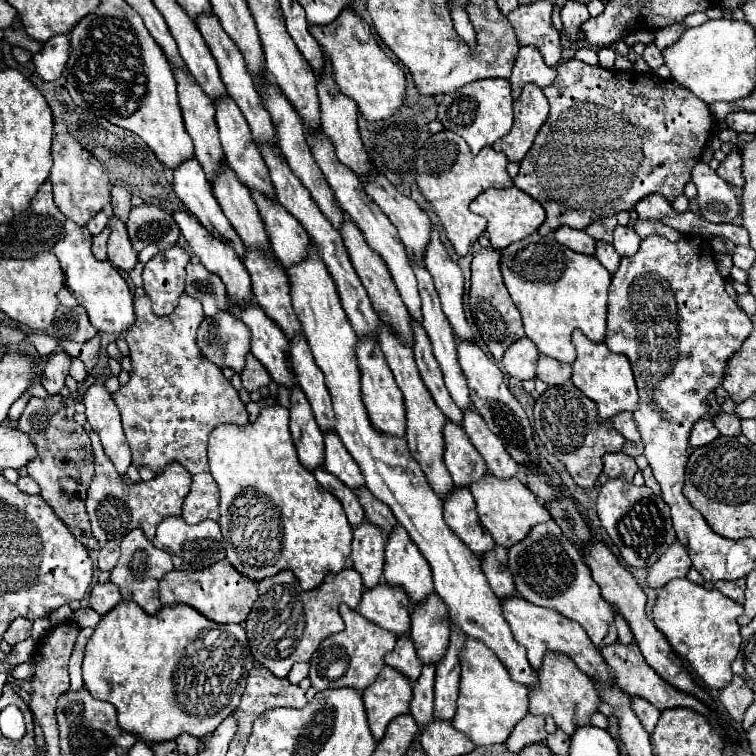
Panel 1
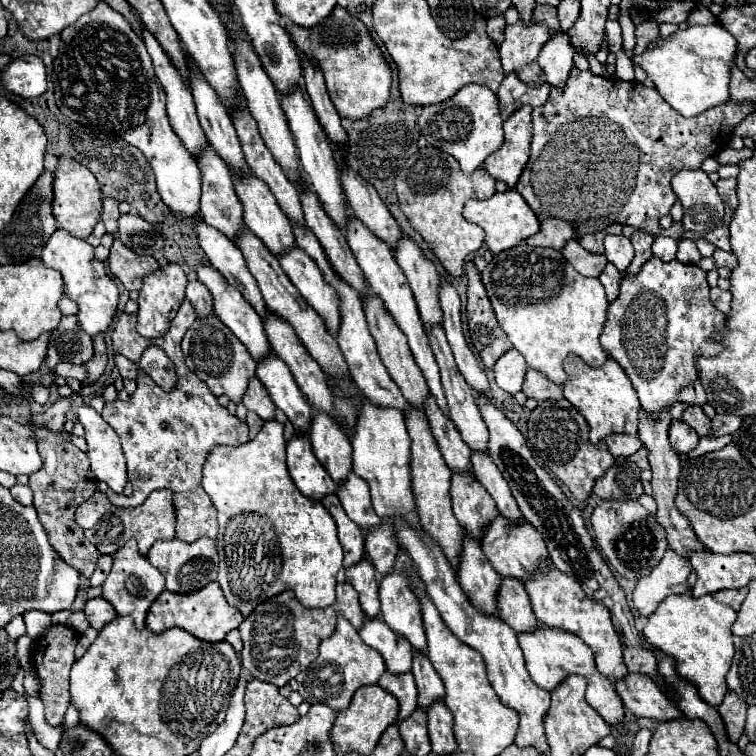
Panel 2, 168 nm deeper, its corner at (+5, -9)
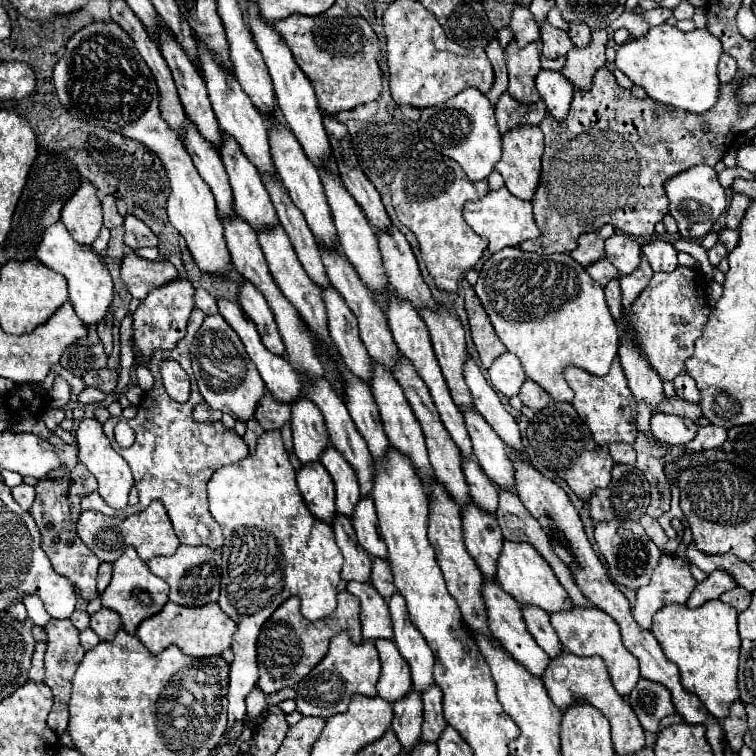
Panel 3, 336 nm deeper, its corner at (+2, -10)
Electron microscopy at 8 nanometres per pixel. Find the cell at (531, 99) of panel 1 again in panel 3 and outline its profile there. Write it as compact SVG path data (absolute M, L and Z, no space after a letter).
M518 126L502 136L502 160L496 170L502 174L506 188L520 200L530 200L540 178L540 158L544 136L538 126Z

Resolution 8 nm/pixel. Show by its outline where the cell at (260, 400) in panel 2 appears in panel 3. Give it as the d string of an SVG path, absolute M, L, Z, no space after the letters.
M268 392L260 398L254 418L262 424L264 430L278 430L282 428L286 422L290 422L290 406L278 402L274 396L270 396Z

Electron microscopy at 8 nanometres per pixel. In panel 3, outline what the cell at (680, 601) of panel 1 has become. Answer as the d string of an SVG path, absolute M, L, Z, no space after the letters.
M708 600L698 608L688 608L686 604L664 606L652 620L652 634L662 646L666 658L680 668L682 686L696 694L716 718L726 718L730 704L738 700L736 672L740 636L736 618L738 612L730 604L724 604L722 600Z

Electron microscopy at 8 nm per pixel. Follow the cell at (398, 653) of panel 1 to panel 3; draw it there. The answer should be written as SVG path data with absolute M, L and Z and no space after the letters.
M410 690L404 698L396 700L394 704L394 720L392 730L396 732L398 740L406 750L414 746L420 738L420 724L422 724L422 698L418 690Z

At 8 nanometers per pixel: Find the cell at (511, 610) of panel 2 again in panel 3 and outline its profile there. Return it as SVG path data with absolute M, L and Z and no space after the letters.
M522 604L522 618L526 622L528 632L534 636L538 646L548 654L548 656L558 656L562 652L562 644L548 620L548 612L542 610L540 606L526 606Z

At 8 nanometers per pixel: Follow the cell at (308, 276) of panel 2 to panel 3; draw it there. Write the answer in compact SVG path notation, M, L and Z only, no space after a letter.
M334 286L322 288L322 298L328 312L328 332L340 352L340 358L356 376L368 382L372 362L366 346L362 346L358 320L354 318L354 314L350 314L350 308L346 306L346 302L342 302L342 296L334 290Z

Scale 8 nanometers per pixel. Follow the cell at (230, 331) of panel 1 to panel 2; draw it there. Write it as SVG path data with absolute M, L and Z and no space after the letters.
M207 315L207 317L199 317L185 333L183 341L181 341L181 349L185 353L185 363L187 367L201 379L207 383L209 391L215 397L227 395L233 403L239 403L243 393L247 391L249 379L255 377L255 369L257 363L251 359L251 355L247 353L247 347L243 343L239 343L239 339L219 321L217 315Z

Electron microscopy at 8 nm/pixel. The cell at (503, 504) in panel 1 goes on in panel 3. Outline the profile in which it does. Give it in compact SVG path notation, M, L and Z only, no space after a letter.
M504 540L502 552L496 562L496 580L502 586L502 590L512 594L520 604L534 604L534 606L544 608L546 612L568 610L572 606L570 596L566 594L566 590L562 590L560 582L554 578L554 572L550 570L548 562L540 558L538 550L534 550L526 542Z

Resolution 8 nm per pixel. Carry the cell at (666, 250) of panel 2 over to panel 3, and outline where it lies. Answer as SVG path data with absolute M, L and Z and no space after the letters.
M656 240L642 246L642 252L646 254L650 266L654 272L672 272L676 268L676 248L670 242Z

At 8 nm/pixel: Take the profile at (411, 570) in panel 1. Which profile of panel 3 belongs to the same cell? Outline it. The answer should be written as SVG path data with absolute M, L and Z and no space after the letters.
M394 594L388 598L388 608L394 624L394 642L400 650L400 654L406 658L412 670L412 686L416 690L424 690L430 686L432 680L432 666L434 666L434 654L426 646L426 640L422 634L418 634L418 628L410 622L406 614L406 600L402 594Z

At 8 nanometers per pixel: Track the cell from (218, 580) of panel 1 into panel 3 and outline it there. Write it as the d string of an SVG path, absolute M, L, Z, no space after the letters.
M168 602L158 614L154 614L154 618L138 626L136 636L152 654L162 652L170 644L176 644L184 654L194 658L204 658L204 656L220 656L230 646L236 628L238 628L236 622L230 616L226 616L226 612L216 602L210 602L210 606L194 606L194 608L190 606L182 608L174 602Z

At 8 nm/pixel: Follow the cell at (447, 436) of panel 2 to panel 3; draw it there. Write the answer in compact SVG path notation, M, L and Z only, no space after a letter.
M462 456L462 472L466 476L472 500L486 512L494 512L498 506L498 488L486 478L476 460Z

